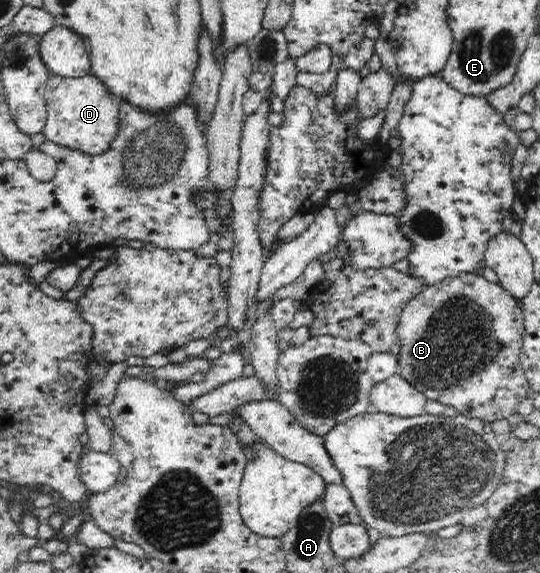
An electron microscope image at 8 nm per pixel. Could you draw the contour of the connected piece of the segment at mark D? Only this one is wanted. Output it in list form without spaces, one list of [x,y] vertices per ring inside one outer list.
[[[51,74],[44,97],[47,118],[42,132],[46,140],[91,155],[109,150],[119,126],[120,100],[113,98],[104,82],[94,74],[79,78]]]

